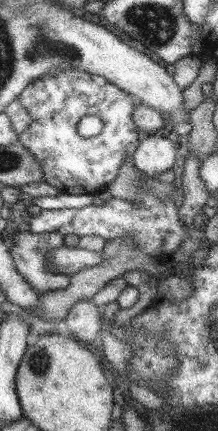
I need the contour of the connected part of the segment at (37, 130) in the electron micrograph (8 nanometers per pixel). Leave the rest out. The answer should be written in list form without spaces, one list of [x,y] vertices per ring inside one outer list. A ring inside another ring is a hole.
[[[54,70],[55,73],[49,74],[27,84],[16,99],[28,111],[31,116],[31,124],[21,134],[17,135],[17,142],[22,145],[37,162],[42,171],[42,182],[55,187],[58,193],[71,195],[81,195],[97,193],[106,190],[117,175],[120,161],[131,157],[139,143],[139,131],[136,129],[131,119],[131,110],[135,103],[129,102],[123,91],[107,82],[100,76],[89,75],[81,70]],[[83,115],[95,115],[101,119],[103,128],[95,137],[87,139],[77,134],[77,123]]]

